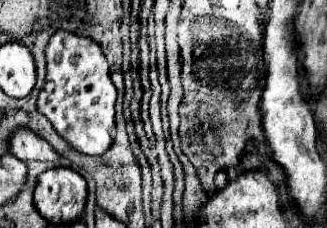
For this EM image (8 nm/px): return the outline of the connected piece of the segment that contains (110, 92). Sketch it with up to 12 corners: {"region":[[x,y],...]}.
{"region":[[58,30],[38,112],[104,154],[116,88],[100,46]]}

